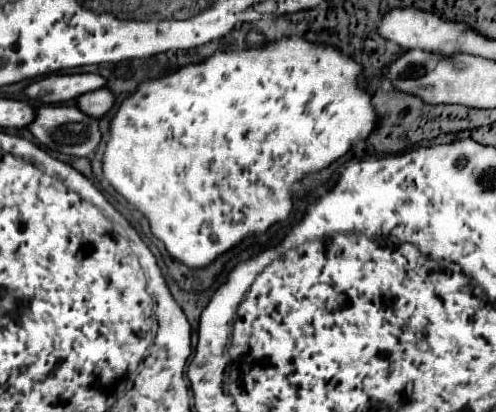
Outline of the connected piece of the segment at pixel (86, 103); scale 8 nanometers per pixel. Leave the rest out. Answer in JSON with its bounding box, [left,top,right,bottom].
[78,88,116,118]

